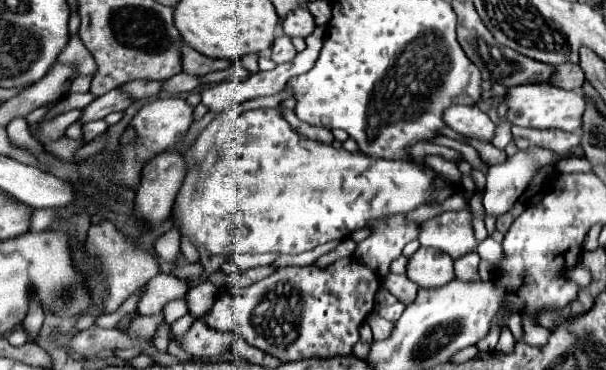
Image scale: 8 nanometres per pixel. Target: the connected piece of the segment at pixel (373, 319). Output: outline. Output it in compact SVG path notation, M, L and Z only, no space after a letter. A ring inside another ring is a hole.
M376 311L372 312L368 317L367 324L372 330L373 339L375 341L386 339L386 335L390 335L390 329L394 327L394 323L390 323L390 321L379 317Z

